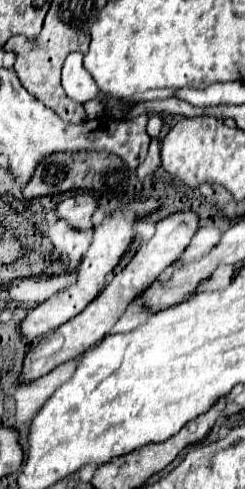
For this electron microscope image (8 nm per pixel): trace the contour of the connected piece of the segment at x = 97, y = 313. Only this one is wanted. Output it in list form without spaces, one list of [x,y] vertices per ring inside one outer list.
[[[181,211],[181,213],[173,213],[165,219],[161,219],[157,223],[155,235],[137,249],[135,257],[119,273],[115,273],[111,283],[95,297],[95,301],[91,301],[91,305],[87,305],[87,309],[83,309],[83,313],[79,313],[79,317],[63,323],[59,329],[55,329],[47,337],[43,337],[35,347],[31,347],[27,351],[21,379],[23,381],[39,379],[39,377],[47,375],[51,369],[55,369],[57,365],[61,365],[77,355],[83,355],[89,347],[93,347],[97,341],[101,341],[113,329],[115,321],[121,317],[121,313],[127,309],[127,305],[139,293],[143,293],[143,289],[147,289],[151,285],[151,281],[183,253],[183,249],[189,245],[195,231],[197,231],[197,213],[193,213],[193,211]]]

